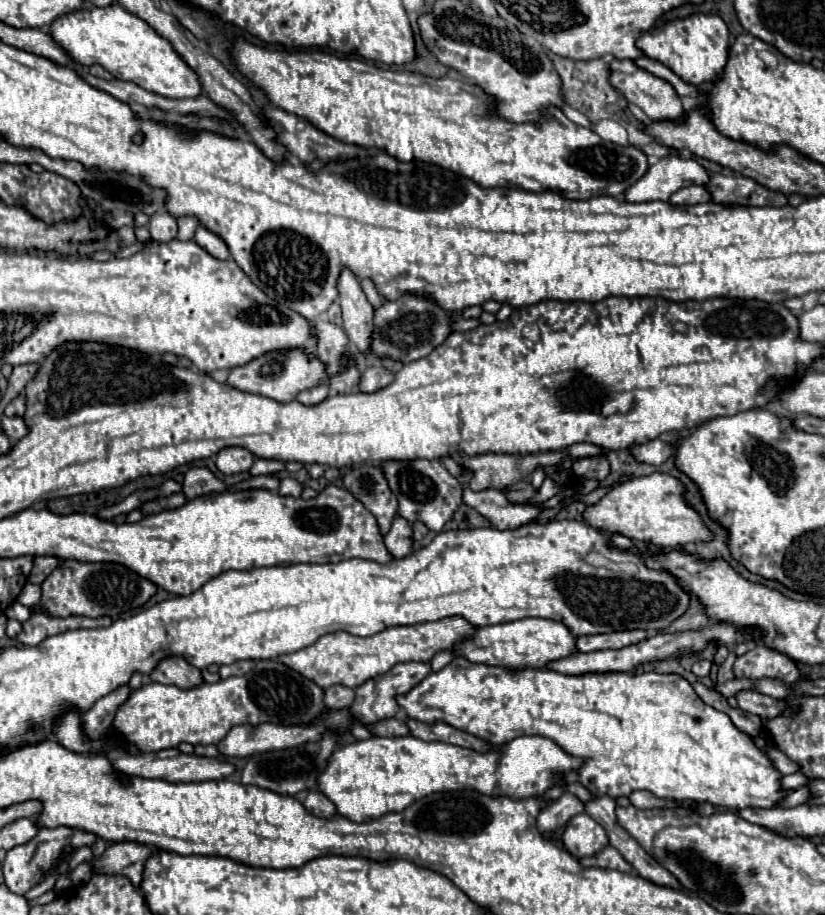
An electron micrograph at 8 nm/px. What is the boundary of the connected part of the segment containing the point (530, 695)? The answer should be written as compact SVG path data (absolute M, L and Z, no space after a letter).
M457 656L449 666L445 666L439 672L431 672L423 682L419 682L415 688L411 688L407 694L403 696L395 696L399 708L405 712L407 718L413 720L421 720L425 724L437 724L437 722L445 722L457 730L469 732L489 744L495 746L503 746L509 744L511 740L515 740L517 736L543 736L553 740L557 746L561 746L567 754L583 758L583 764L575 770L577 772L577 782L581 786L585 786L593 796L601 798L601 796L609 796L609 798L621 798L621 796L631 796L637 790L647 790L659 798L671 798L671 800L695 800L695 802L711 802L715 806L725 806L725 808L745 808L745 806L755 806L755 808L771 808L777 804L777 798L781 796L783 788L779 784L781 774L771 766L771 762L767 760L767 756L753 744L751 736L747 736L745 732L741 732L731 718L721 712L715 710L713 706L707 706L701 702L701 698L695 694L693 686L679 674L657 674L657 672L645 672L645 674L631 674L631 672L587 672L587 674L579 674L579 676L569 676L569 674L561 674L555 670L539 670L539 668L525 668L525 672L509 672L507 668L493 668L493 666L485 666L485 664L471 664L465 656Z

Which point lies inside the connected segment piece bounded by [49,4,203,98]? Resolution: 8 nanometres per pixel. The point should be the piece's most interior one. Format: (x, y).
(121, 42)

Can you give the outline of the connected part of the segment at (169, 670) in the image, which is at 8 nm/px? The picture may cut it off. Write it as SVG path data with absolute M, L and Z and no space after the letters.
M171 656L169 660L163 660L157 666L157 672L153 672L151 680L161 682L161 684L173 684L181 690L191 690L191 688L203 684L201 670L197 670L195 666L191 666L189 662L177 658L177 656Z

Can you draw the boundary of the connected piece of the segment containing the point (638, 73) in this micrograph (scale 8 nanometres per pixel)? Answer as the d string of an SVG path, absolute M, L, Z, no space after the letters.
M615 60L613 62L613 72L611 72L611 84L635 106L639 106L653 122L663 122L663 120L673 120L673 122L681 122L687 114L687 110L683 108L677 92L671 88L671 84L667 84L661 78L655 78L653 74L641 70L635 66L633 60Z

